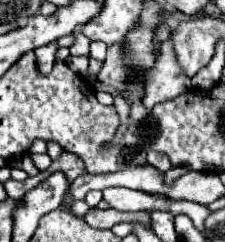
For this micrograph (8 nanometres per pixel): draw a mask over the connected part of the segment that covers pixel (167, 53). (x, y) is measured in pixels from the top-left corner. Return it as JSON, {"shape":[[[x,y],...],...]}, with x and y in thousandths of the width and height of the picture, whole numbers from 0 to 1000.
{"shape":[[[747,153],[738,178],[720,178],[711,244],[658,318],[667,318],[667,343],[649,343],[649,401],[631,409],[658,459],[738,409],[853,376],[844,326],[809,302],[800,269],[782,260],[764,153]]]}

